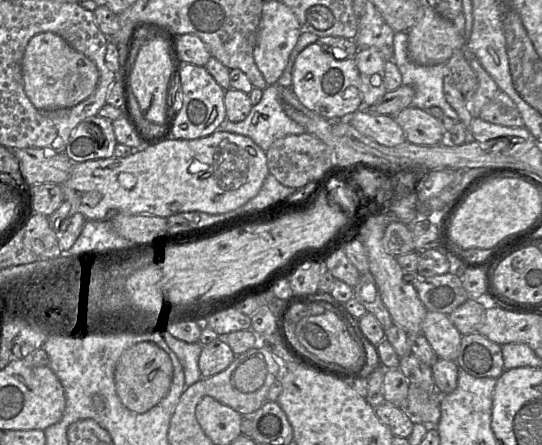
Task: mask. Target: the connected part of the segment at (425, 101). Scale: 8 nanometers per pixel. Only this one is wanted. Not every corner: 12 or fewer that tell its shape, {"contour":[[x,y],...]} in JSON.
{"contour":[[394,34],[392,61],[402,85],[415,90],[410,106],[437,106],[459,121],[443,93],[446,63],[415,64],[408,34]]}

